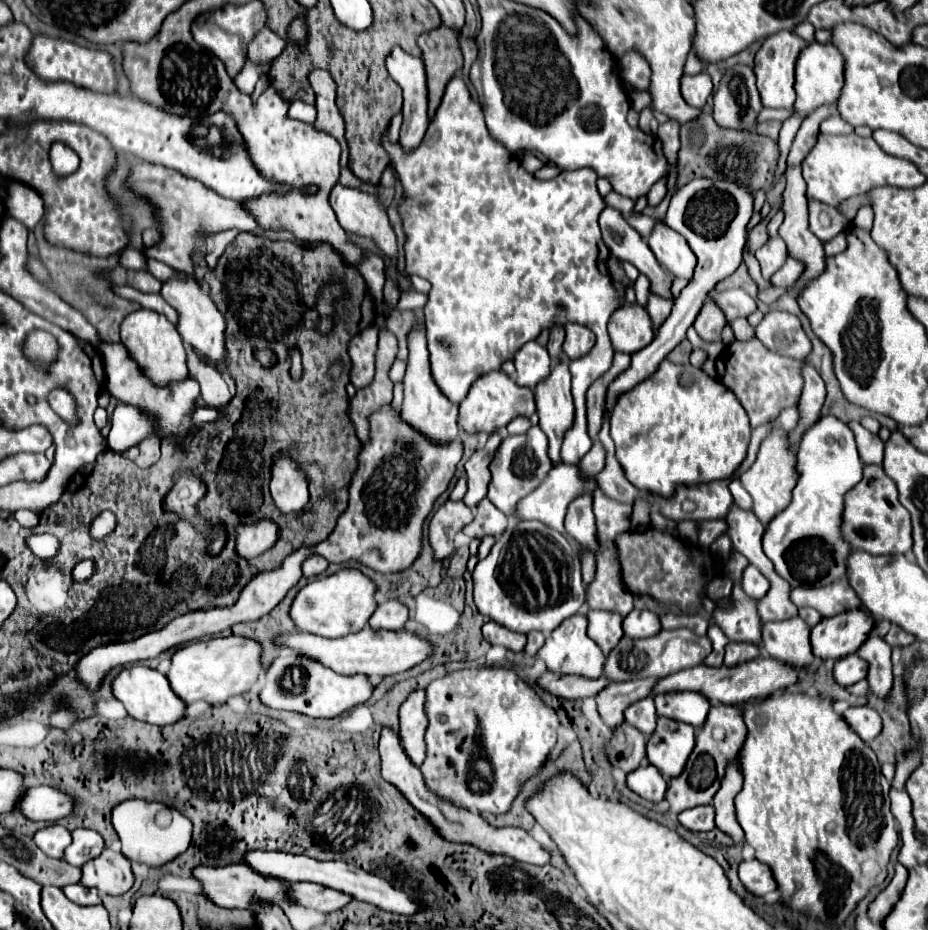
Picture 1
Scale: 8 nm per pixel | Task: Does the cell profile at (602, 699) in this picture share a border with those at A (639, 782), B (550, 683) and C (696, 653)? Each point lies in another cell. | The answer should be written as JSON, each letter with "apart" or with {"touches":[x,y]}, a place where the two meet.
{"A":"apart","B":{"touches":[601,689]},"C":{"touches":[634,679]}}

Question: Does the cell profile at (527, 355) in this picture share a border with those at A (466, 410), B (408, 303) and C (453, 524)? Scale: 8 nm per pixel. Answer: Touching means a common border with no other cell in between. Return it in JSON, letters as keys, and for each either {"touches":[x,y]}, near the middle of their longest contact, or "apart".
{"A":{"touches":[522,385]},"B":"apart","C":"apart"}

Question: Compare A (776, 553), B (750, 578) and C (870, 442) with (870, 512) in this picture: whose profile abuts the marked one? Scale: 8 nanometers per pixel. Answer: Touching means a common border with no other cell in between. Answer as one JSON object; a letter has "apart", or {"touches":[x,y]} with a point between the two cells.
{"A":{"touches":[843,507]},"B":"apart","C":{"touches":[871,463]}}

